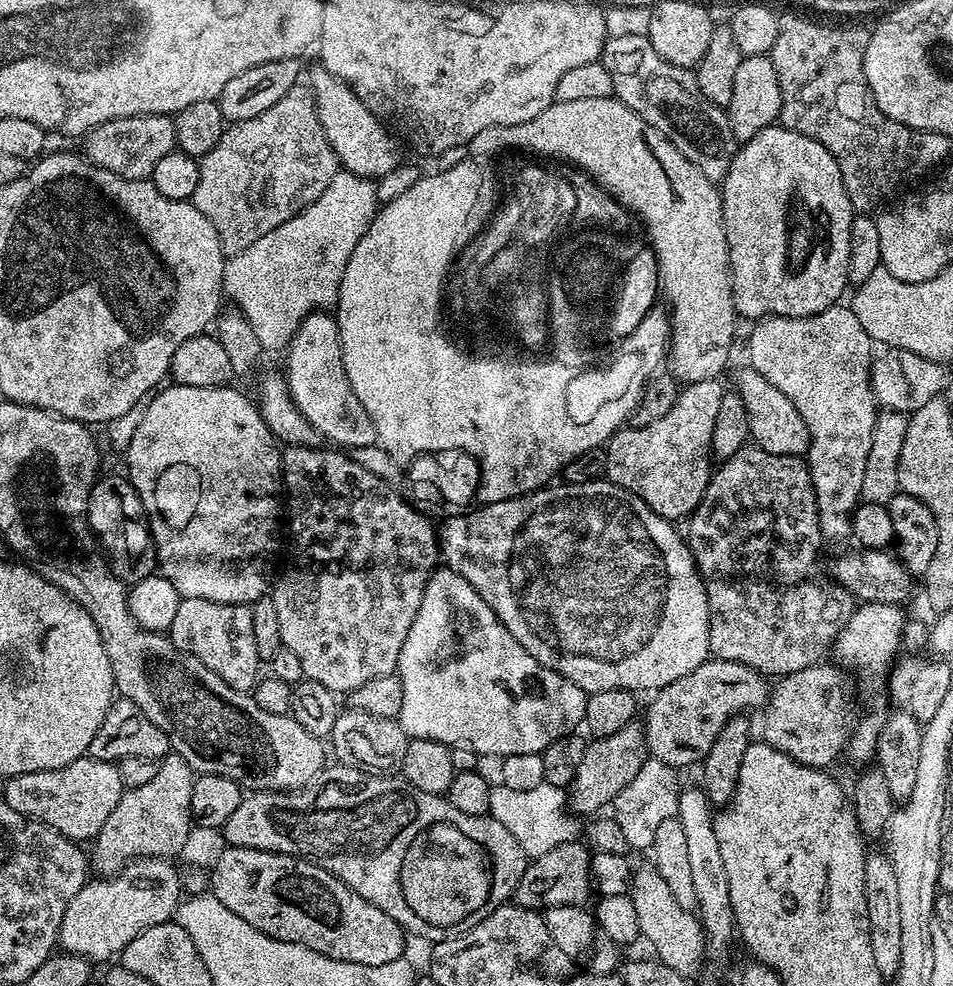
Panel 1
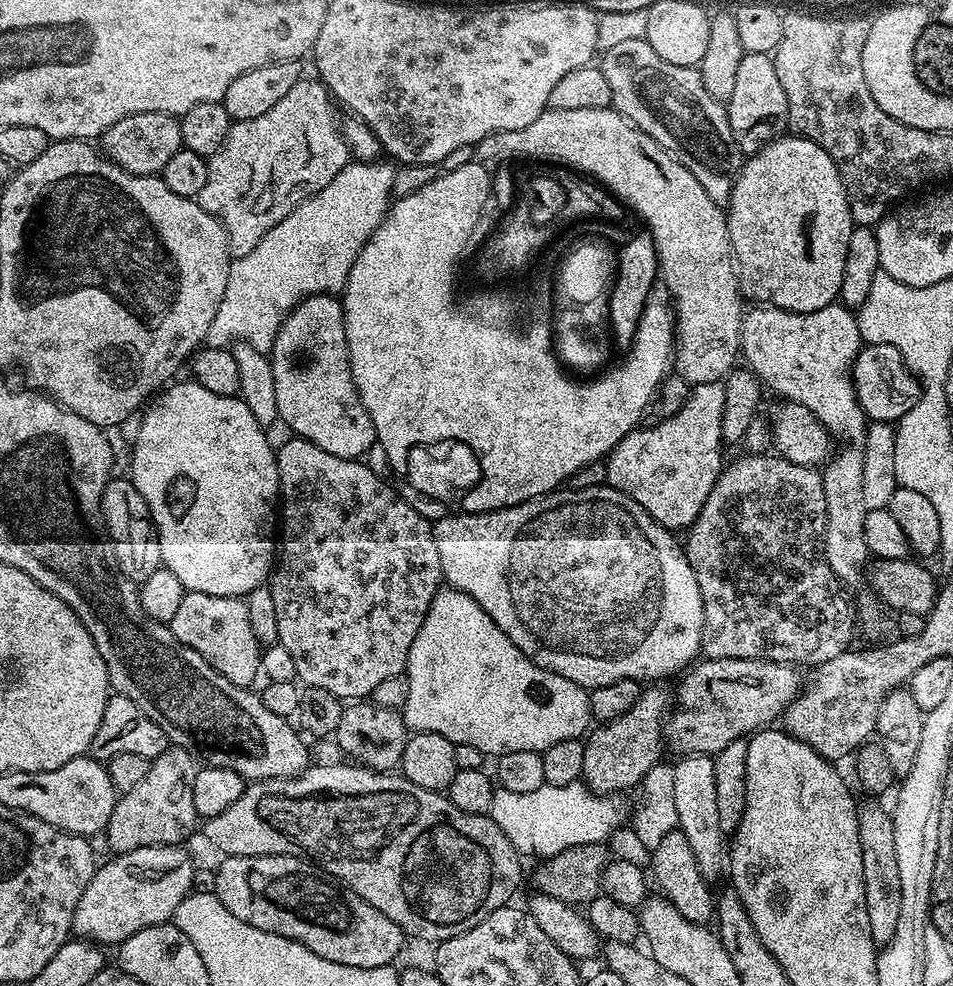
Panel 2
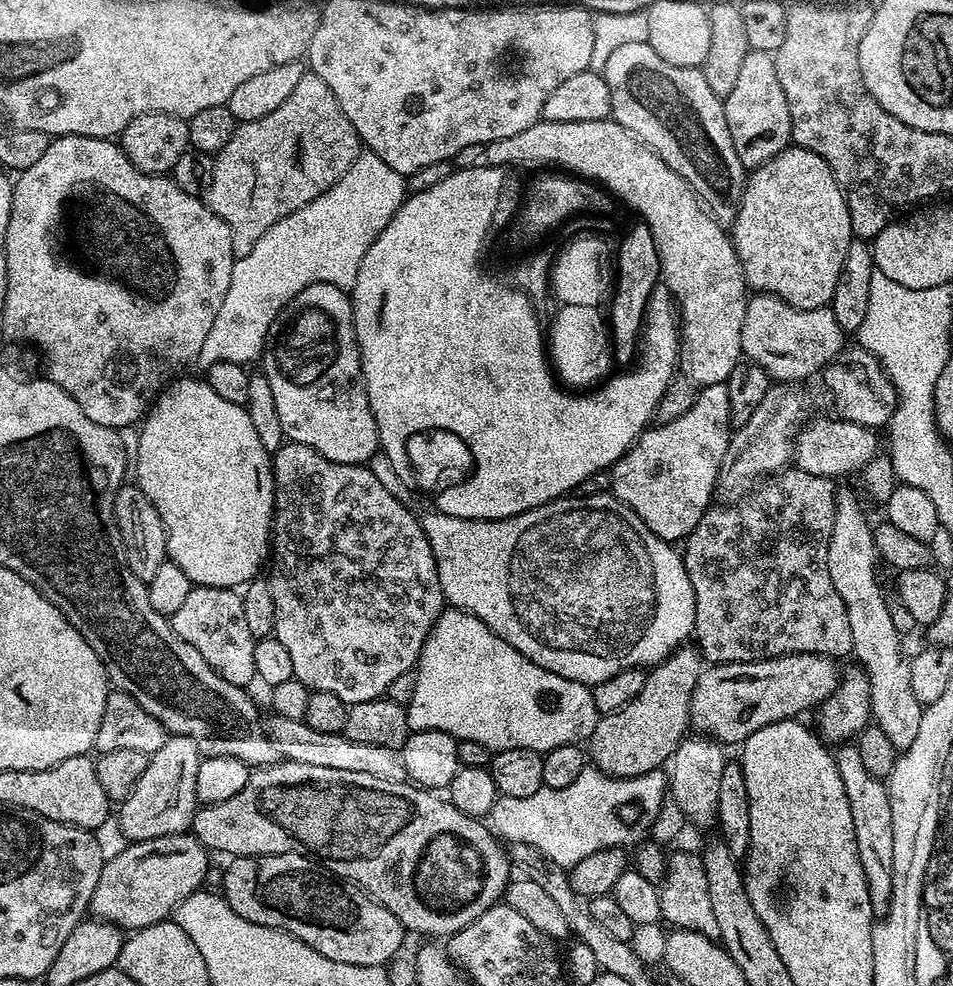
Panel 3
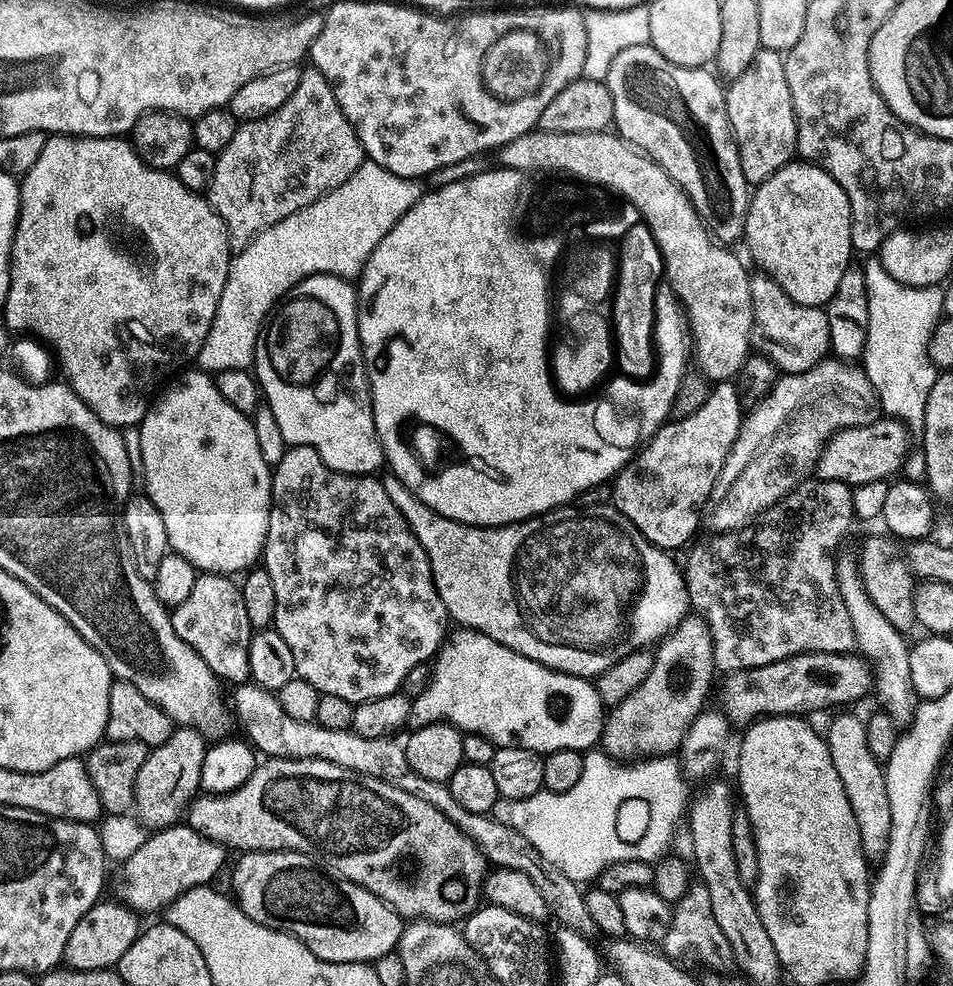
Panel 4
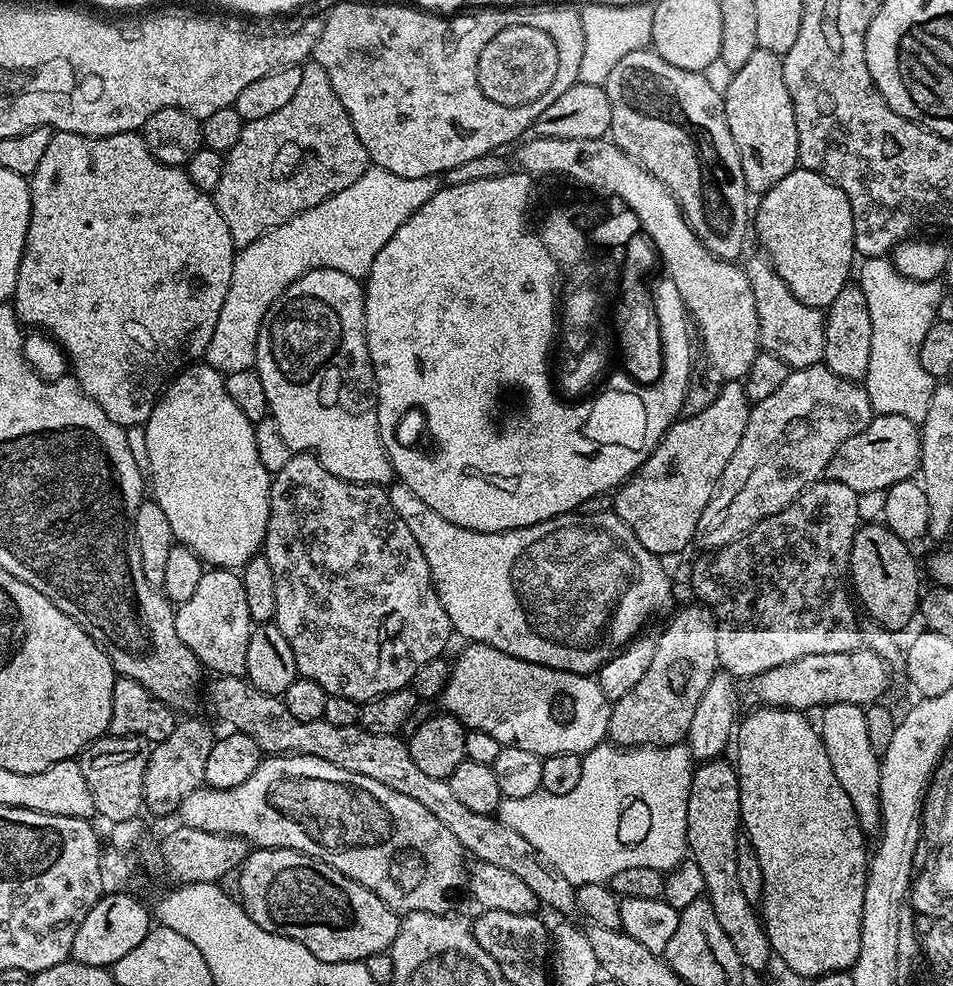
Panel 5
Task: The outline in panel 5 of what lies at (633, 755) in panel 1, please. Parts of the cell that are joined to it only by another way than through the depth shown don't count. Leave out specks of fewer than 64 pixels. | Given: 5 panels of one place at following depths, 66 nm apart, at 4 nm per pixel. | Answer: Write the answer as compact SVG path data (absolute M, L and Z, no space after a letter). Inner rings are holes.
M692 602L689 608L682 609L669 622L664 633L656 636L654 662L650 662L650 670L646 670L642 682L638 682L638 686L634 686L630 694L612 704L607 739L618 748L669 748L671 744L681 743L688 735L694 710L697 709L712 676L718 671L719 663L716 617L703 604Z

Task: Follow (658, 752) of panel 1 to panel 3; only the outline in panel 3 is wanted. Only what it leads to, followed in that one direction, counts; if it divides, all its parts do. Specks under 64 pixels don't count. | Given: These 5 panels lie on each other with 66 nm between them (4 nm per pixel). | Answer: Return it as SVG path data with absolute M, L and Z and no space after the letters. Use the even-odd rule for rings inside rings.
M795 652L789 656L778 656L775 660L751 660L745 664L713 664L701 671L698 682L694 686L694 694L690 698L691 727L724 746L743 745L754 730L762 730L762 726L777 724L783 720L799 717L799 712L807 708L815 709L835 690L841 677L841 669L836 669L837 661L826 656L815 656L809 652Z

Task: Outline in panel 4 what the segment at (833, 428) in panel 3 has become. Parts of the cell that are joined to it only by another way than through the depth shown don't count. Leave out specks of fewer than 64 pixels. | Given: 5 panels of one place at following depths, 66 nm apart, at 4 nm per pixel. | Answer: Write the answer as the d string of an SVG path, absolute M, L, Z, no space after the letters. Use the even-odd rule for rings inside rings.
M881 418L872 424L857 428L844 428L835 432L820 450L816 459L814 472L819 479L842 482L849 486L856 484L876 484L887 476L895 477L896 471L903 469L906 455L909 453L909 433L899 420Z

